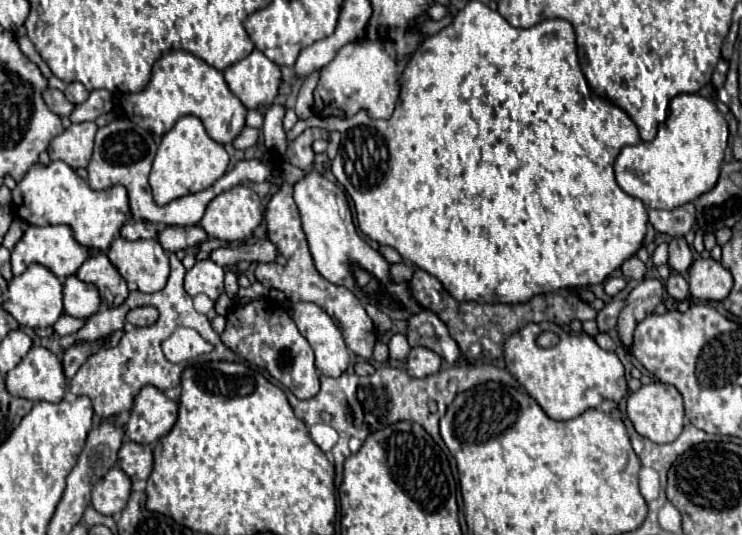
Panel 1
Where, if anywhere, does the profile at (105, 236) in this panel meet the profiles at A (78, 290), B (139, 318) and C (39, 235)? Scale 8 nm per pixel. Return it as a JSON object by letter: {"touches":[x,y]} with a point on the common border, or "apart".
{"A":"apart","B":"apart","C":{"touches":[68,227]}}

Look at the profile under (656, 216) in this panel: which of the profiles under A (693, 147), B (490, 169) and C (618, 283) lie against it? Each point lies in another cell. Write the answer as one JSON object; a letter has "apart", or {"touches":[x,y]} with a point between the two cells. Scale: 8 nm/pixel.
{"A":{"touches":[669,209]},"B":{"touches":[647,214]},"C":"apart"}

